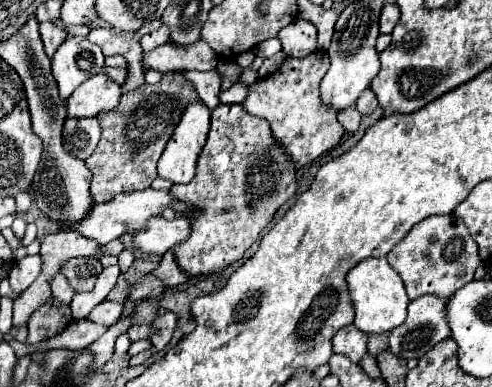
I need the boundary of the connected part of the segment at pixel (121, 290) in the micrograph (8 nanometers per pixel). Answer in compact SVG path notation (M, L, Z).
M120 275L120 277L118 277L118 283L114 285L114 289L108 293L108 297L106 297L104 301L118 301L118 303L124 303L124 299L130 295L132 287L134 287L134 283L126 281L124 275Z

